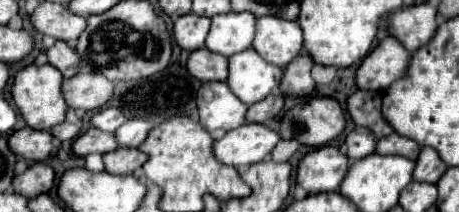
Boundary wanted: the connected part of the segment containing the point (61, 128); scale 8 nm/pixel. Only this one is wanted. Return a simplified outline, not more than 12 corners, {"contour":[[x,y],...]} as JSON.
{"contour":[[73,109],[65,123],[53,127],[53,137],[71,141],[81,133],[81,119]]}

